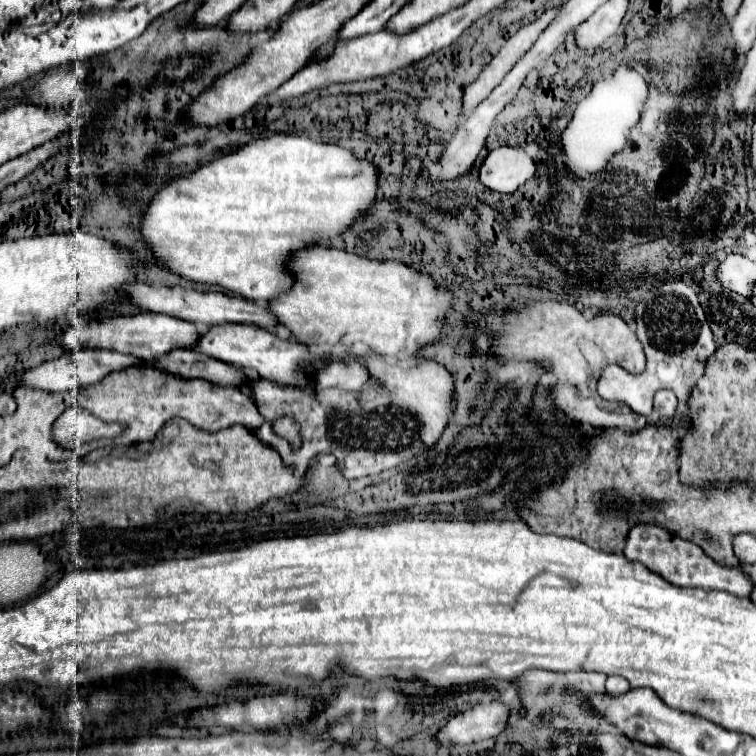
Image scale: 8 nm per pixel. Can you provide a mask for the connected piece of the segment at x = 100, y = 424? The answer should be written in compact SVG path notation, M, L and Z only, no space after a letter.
M81 407L67 409L53 424L52 439L67 449L75 449L97 437L115 439L123 433L121 423L105 423Z

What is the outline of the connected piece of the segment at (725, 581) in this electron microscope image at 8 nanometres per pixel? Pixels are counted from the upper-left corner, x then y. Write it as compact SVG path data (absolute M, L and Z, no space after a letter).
M635 525L629 531L627 545L625 545L625 557L631 561L643 563L647 569L659 573L663 579L667 579L673 585L679 587L701 587L701 589L717 589L727 591L737 597L749 597L753 591L751 579L743 575L737 567L719 567L711 557L703 553L703 549L695 547L695 543L687 543L685 539L679 539L679 535L671 535L669 531L663 531L663 527L655 525Z

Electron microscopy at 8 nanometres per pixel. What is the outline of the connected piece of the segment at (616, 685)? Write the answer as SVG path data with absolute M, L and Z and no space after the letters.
M607 677L607 691L609 693L625 693L629 689L629 681L623 677Z

